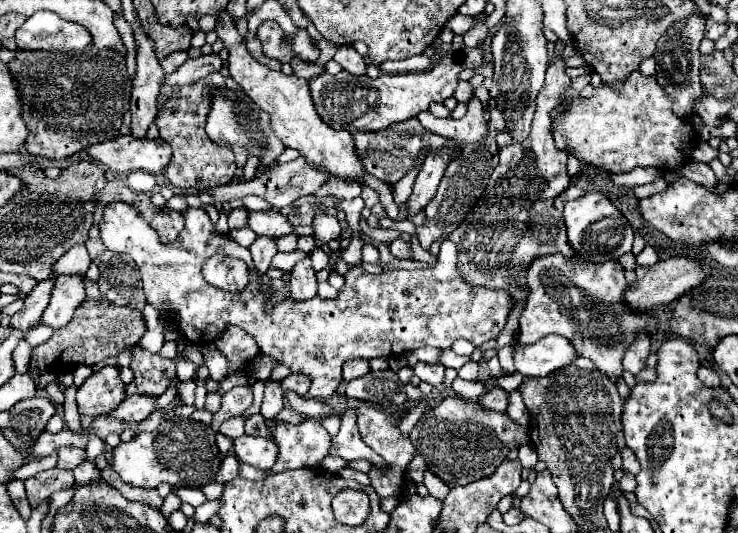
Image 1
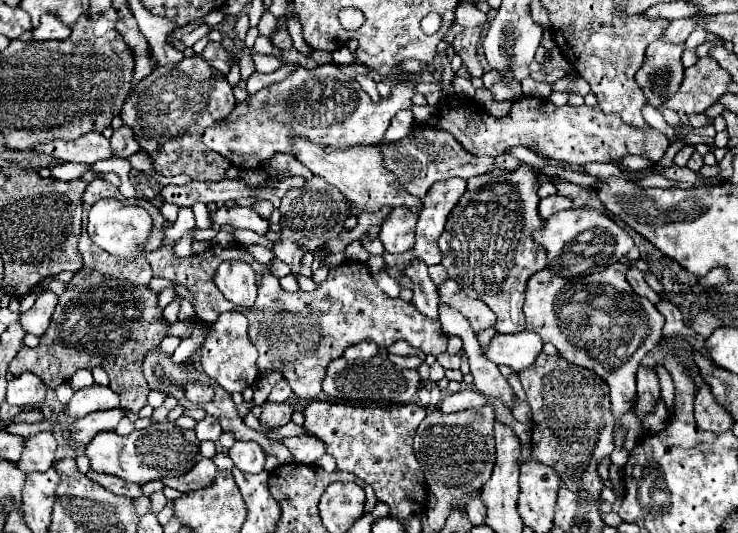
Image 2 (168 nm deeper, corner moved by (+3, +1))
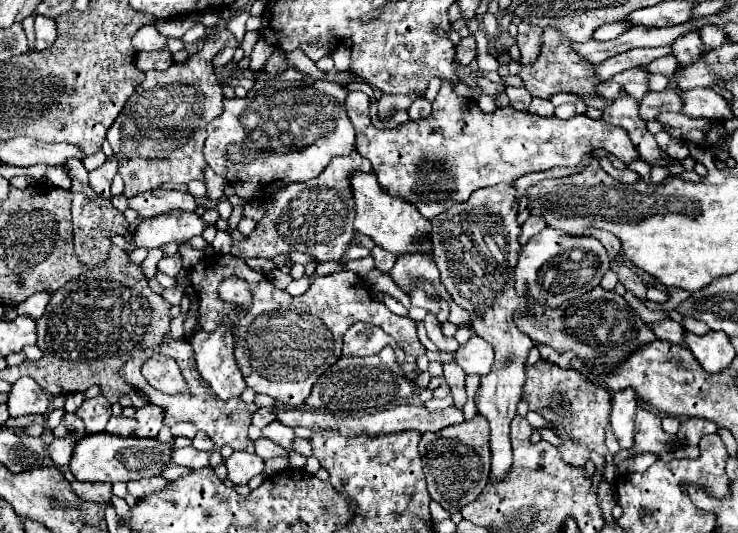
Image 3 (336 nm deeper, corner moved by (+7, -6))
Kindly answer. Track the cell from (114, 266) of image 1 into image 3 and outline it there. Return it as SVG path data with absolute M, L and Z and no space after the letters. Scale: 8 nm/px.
M70 162L66 168L70 168L70 180L72 180L72 188L70 192L74 194L74 202L72 202L72 228L74 228L74 250L78 260L88 266L90 270L98 268L98 258L100 254L104 256L110 248L110 244L106 244L106 236L112 234L124 234L124 236L132 236L132 228L130 224L124 220L124 214L112 206L110 200L106 200L104 196L96 196L92 192L92 186L88 182L88 170L84 168L82 162Z

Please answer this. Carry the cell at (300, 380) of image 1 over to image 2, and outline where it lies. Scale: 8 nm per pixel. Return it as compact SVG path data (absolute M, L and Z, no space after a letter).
M282 379L274 389L272 389L272 393L268 395L268 399L266 401L274 401L274 403L282 403L282 401L288 401L290 399L290 395L292 395L292 389L290 389L290 385Z

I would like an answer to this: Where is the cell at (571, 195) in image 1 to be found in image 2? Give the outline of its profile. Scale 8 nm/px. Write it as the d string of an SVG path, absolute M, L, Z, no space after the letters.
M550 195L546 199L540 199L540 205L538 205L538 215L542 219L548 219L550 215L554 215L556 211L564 211L564 209L570 209L572 207L572 201L568 197L560 197L560 195Z

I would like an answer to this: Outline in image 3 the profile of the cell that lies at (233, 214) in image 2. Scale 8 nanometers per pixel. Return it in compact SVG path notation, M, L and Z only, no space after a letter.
M174 210L156 218L142 220L134 230L132 242L142 248L158 248L168 242L186 242L200 236L208 224L196 212Z

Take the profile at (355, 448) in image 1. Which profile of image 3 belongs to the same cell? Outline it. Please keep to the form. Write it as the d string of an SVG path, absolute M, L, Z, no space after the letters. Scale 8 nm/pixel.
M258 438L254 444L256 444L256 454L262 460L270 460L270 458L276 458L276 456L288 456L290 454L286 448L278 446L276 442L272 442L268 438Z

